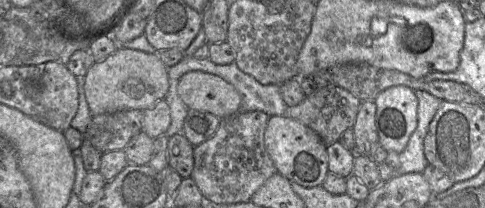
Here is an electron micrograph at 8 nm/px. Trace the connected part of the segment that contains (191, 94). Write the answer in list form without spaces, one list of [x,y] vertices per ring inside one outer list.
[[[202,71],[185,73],[178,83],[178,94],[189,109],[208,112],[219,118],[239,112],[241,103],[241,96],[233,85],[219,76]]]

